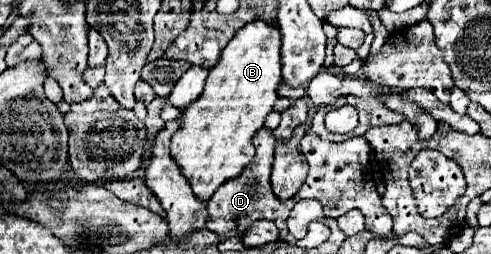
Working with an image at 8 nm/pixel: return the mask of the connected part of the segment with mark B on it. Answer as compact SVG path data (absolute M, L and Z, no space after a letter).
M255 18L225 46L217 66L209 70L203 94L185 108L181 128L171 138L171 156L199 198L209 200L225 180L239 176L251 162L253 136L273 110L281 84L281 30L275 22Z

